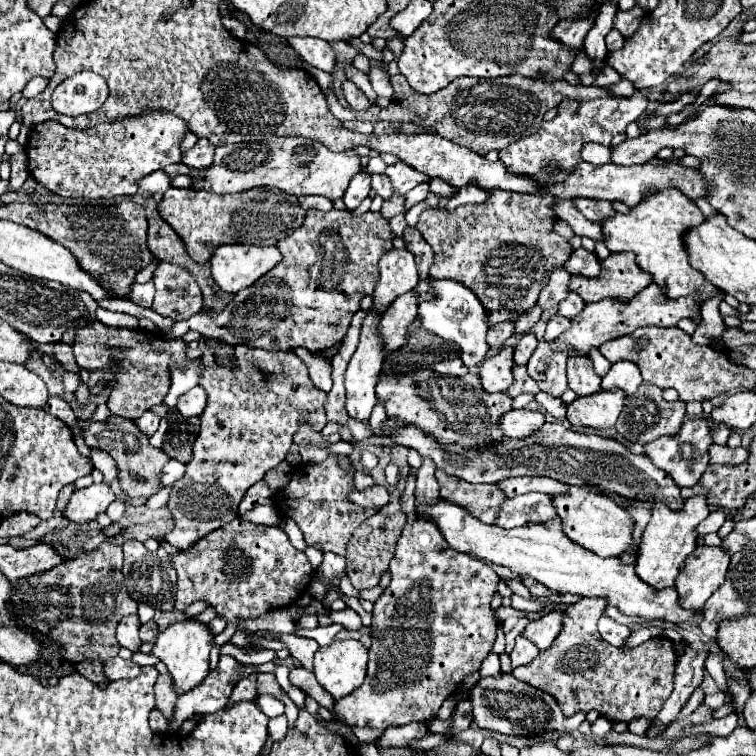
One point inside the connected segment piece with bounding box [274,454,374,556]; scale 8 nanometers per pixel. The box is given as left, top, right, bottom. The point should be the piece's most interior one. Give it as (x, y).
(316, 499)

